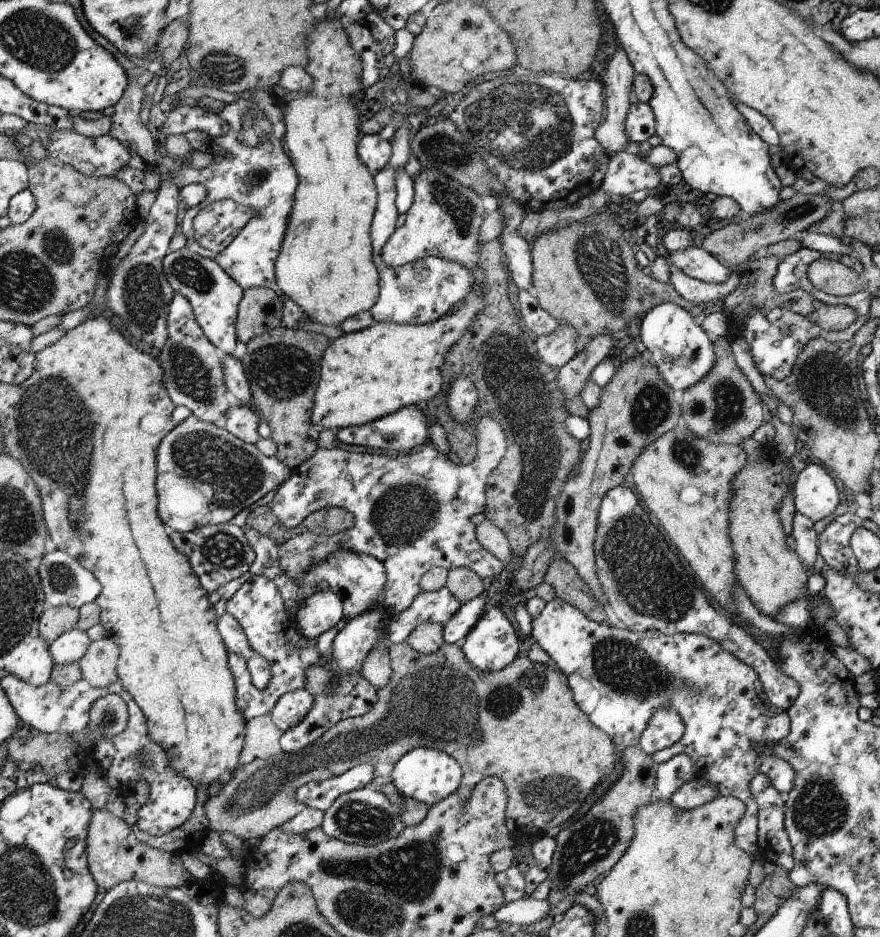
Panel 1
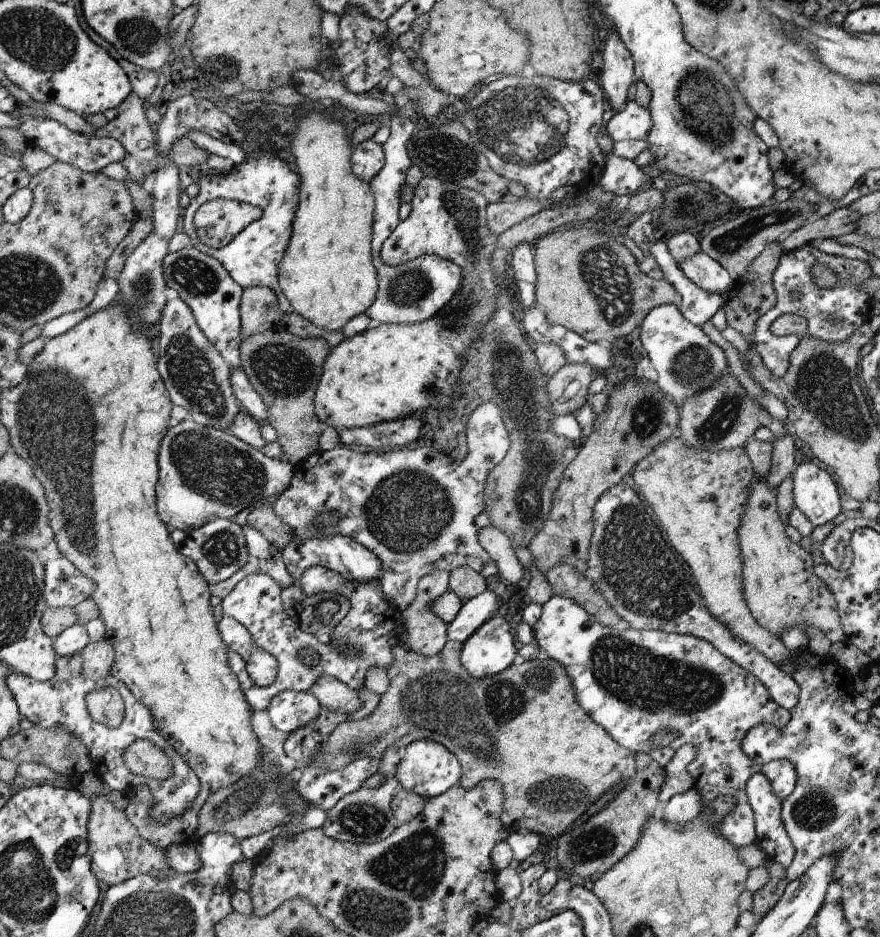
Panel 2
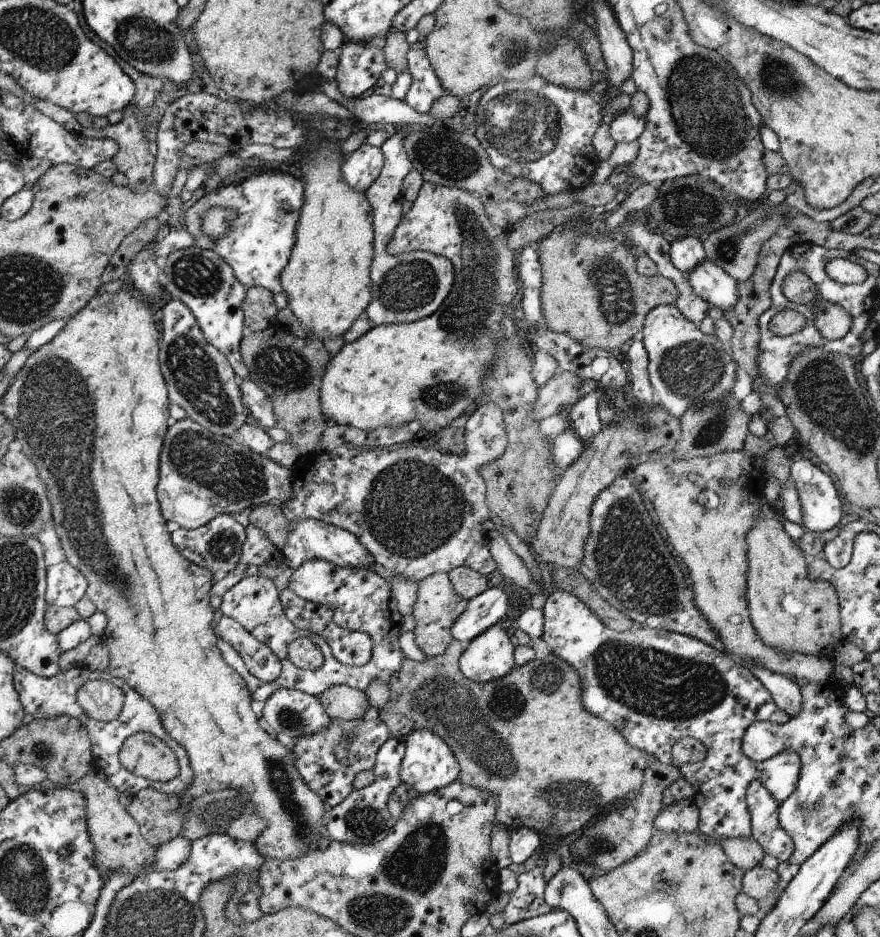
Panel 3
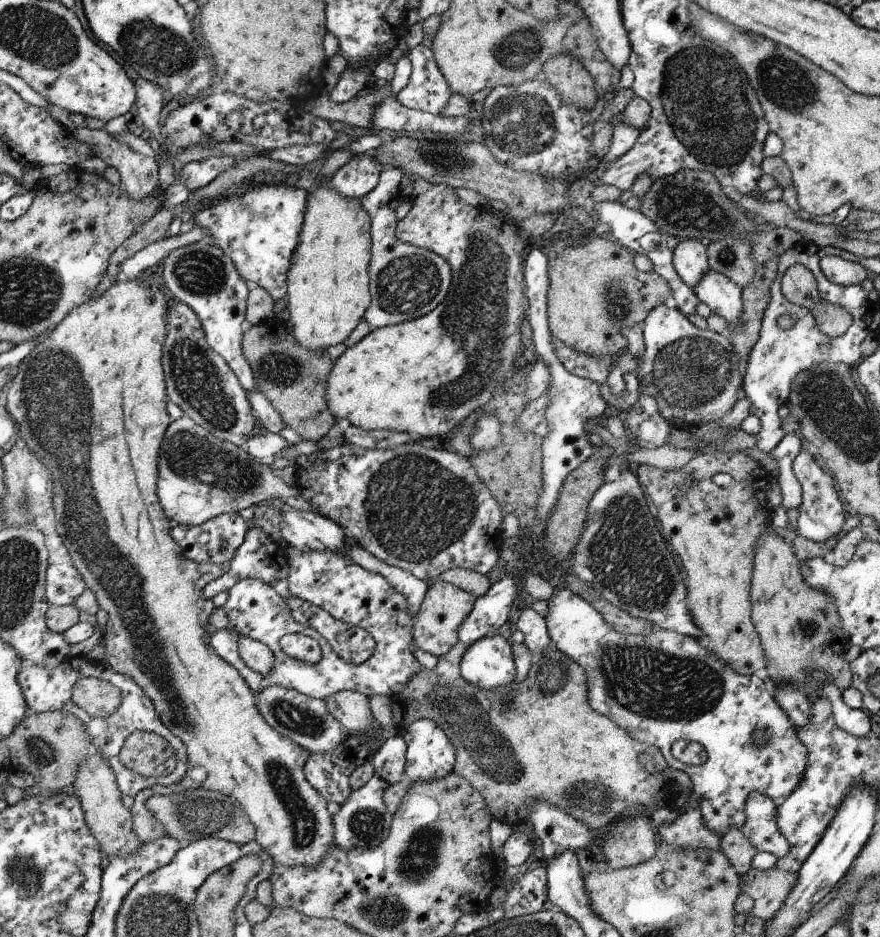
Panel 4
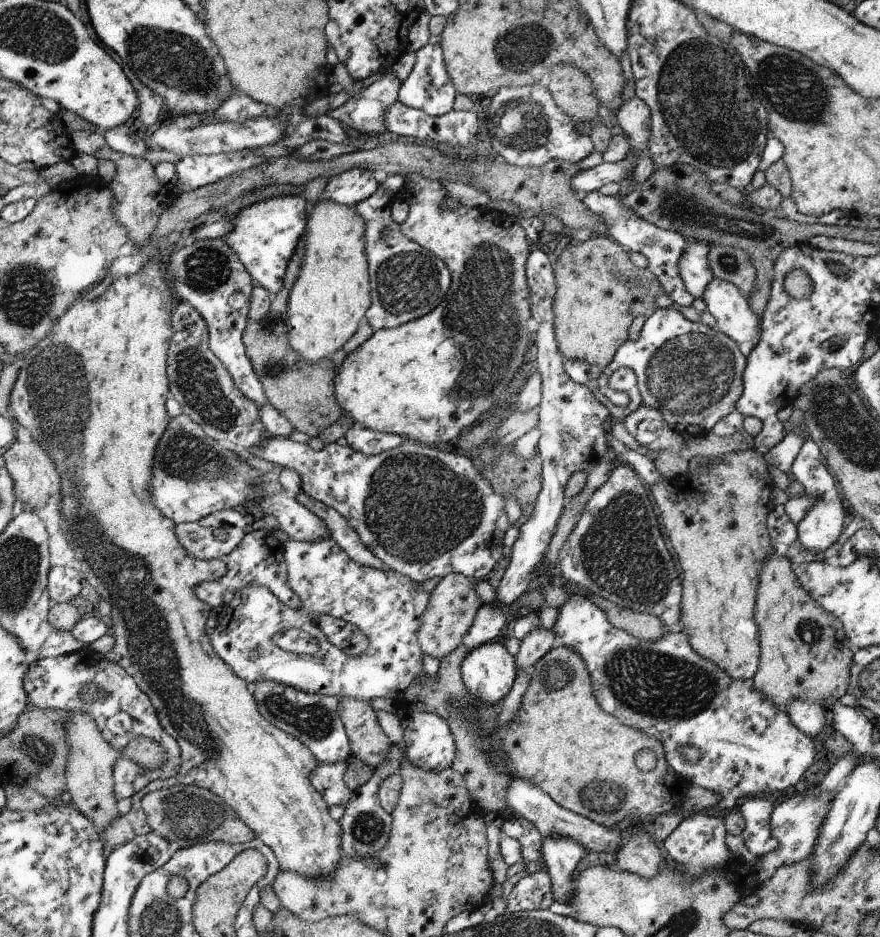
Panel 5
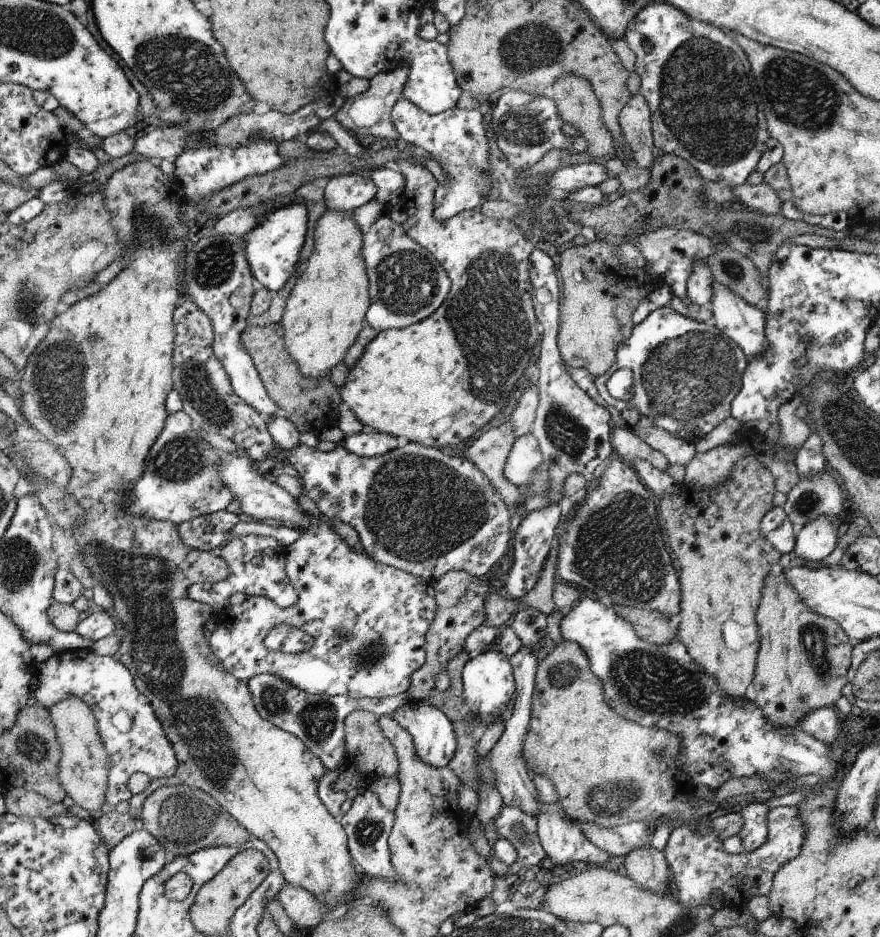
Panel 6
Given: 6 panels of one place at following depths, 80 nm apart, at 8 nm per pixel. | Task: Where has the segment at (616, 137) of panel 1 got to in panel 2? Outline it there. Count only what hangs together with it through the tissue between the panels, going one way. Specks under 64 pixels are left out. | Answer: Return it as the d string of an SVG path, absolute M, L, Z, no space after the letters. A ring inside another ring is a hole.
M616 30L610 31L610 38L602 44L602 55L604 68L597 76L605 89L606 99L610 100L613 115L626 107L628 89L636 82L633 59Z

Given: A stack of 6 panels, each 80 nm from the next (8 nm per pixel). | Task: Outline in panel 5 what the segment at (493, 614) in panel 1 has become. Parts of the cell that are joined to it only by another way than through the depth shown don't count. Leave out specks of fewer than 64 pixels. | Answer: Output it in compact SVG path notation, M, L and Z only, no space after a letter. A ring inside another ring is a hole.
M486 642L466 656L461 676L482 704L502 703L516 678L514 656L500 642Z

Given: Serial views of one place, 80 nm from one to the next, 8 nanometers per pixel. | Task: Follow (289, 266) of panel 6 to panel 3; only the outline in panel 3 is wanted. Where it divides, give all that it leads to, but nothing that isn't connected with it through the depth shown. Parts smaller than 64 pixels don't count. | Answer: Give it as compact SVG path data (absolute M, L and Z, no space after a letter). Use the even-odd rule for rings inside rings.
M267 171L254 173L250 178L242 180L239 184L224 185L214 189L207 190L198 200L194 202L186 212L184 225L186 231L197 240L197 246L200 249L209 249L215 251L225 262L233 269L234 277L241 282L246 288L263 287L270 290L270 293L275 299L277 309L285 309L288 307L288 302L285 296L284 286L281 284L281 273L285 271L285 267L289 263L289 257L292 255L294 244L297 239L297 225L300 223L301 209L305 203L304 182L299 174L290 175L280 171ZM211 207L223 207L237 212L239 215L237 220L231 225L228 233L220 241L212 241L208 236L205 236L201 230L201 215Z

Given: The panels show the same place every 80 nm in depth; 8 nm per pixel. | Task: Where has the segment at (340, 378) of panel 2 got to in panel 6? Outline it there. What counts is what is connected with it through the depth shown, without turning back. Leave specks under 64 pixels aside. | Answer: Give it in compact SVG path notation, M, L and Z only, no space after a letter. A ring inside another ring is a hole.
M401 159L396 162L400 172L405 178L405 192L403 197L403 205L408 215L406 222L402 224L408 235L413 238L422 248L427 248L438 261L445 267L445 271L448 273L450 280L452 281L452 288L448 294L448 298L432 315L428 316L420 322L411 324L409 327L402 327L399 329L389 329L388 331L378 332L378 334L366 345L362 356L353 364L352 368L348 368L348 376L346 376L344 384L341 386L341 399L344 402L344 407L349 408L362 424L372 426L374 430L381 433L388 433L392 436L406 436L412 443L418 443L426 445L427 447L434 447L442 450L442 446L446 444L453 445L454 442L462 442L466 438L470 438L478 428L482 428L488 420L492 420L496 416L496 412L500 412L512 390L514 390L514 384L516 380L522 376L522 372L526 370L528 366L528 360L532 356L532 352L538 352L534 348L538 338L540 338L540 332L536 330L536 322L539 320L537 316L534 316L534 304L532 304L532 292L533 286L531 283L532 272L532 260L530 254L533 254L534 246L530 244L530 240L524 238L522 234L522 228L517 226L510 219L494 219L486 218L482 211L478 209L468 209L459 212L450 219L438 220L434 216L434 210L436 205L436 190L438 182L436 178L423 164L411 163L405 159Z

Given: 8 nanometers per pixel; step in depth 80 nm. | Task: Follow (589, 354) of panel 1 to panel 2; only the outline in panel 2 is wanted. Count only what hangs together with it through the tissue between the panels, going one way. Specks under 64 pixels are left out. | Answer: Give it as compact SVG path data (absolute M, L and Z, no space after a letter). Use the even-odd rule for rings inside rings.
M567 364L549 378L550 408L557 415L574 414L587 402L587 391L593 382L590 364Z

